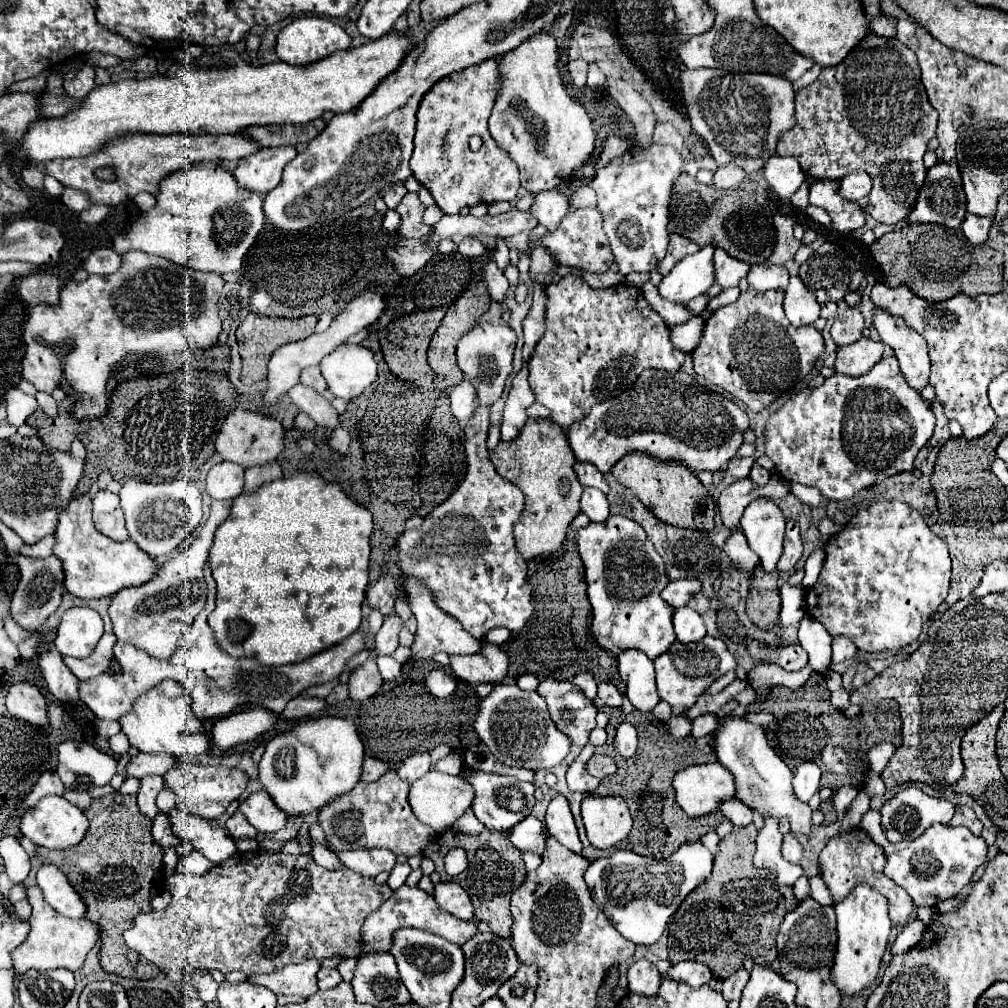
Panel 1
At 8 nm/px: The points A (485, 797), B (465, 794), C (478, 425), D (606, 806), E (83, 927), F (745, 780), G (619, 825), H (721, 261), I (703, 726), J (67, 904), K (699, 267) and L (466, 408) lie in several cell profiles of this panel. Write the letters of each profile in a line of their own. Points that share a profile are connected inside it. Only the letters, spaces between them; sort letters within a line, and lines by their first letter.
A
B
C
D G
E
F
H
I
J
K
L

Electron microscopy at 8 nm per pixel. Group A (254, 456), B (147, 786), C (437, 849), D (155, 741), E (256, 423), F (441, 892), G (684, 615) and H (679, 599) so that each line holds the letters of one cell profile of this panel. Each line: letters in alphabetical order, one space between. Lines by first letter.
A E
B
C
D
F
G
H

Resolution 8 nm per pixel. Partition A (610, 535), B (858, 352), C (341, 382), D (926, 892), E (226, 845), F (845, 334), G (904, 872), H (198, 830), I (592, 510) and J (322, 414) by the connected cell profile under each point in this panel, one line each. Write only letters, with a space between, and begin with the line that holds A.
A
B
C
D G
E H
F
I
J

